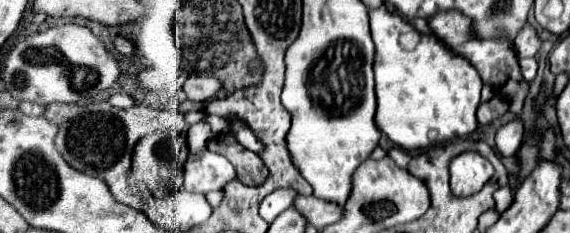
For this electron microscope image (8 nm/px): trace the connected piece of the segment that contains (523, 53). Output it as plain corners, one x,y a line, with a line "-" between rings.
526,25
520,33
518,33
518,39
514,39
514,49
516,49
516,55
522,59
522,57
534,57
536,51
540,49
540,37
536,35
536,31

